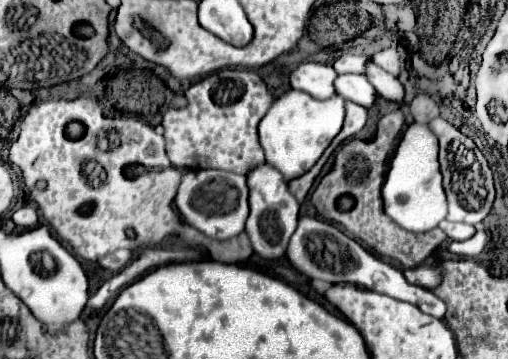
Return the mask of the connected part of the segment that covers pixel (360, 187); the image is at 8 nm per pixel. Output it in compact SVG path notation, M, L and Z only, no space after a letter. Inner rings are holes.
M351 138L341 146L341 150L335 156L333 168L321 178L319 186L311 194L311 202L315 204L319 216L323 216L329 222L341 224L347 234L359 242L363 242L369 250L373 250L379 256L387 256L393 260L399 260L403 266L407 264L419 264L423 262L447 236L443 230L433 228L425 234L413 234L399 224L395 224L385 212L383 212L383 200L381 200L381 186L385 178L385 164L389 156L383 156L383 148L375 148L375 140L359 140ZM341 196L353 198L353 208L347 212L341 212L337 202Z

